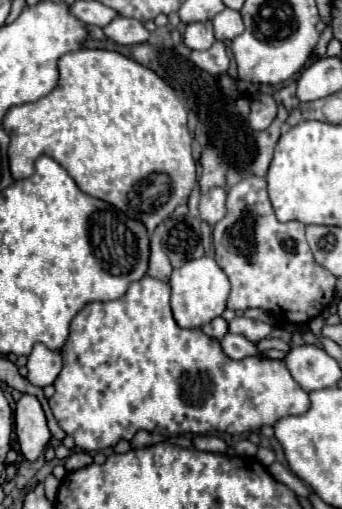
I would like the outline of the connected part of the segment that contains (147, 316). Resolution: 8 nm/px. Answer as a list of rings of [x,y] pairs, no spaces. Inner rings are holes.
[[[145,275],[143,279],[135,281],[133,285],[129,285],[127,293],[121,299],[115,301],[107,301],[107,303],[89,303],[85,305],[75,319],[71,321],[69,327],[69,337],[61,349],[63,355],[63,369],[59,373],[59,377],[55,379],[55,395],[49,399],[51,411],[57,419],[57,423],[61,425],[61,429],[71,435],[75,439],[75,445],[83,451],[103,451],[107,447],[115,447],[121,439],[131,441],[135,437],[137,431],[151,431],[151,433],[161,433],[165,437],[175,437],[181,433],[193,433],[193,435],[205,435],[205,433],[229,433],[229,435],[243,435],[249,431],[257,431],[263,425],[275,425],[279,419],[289,417],[289,415],[303,415],[309,411],[309,393],[301,389],[301,385],[291,377],[289,369],[285,367],[283,361],[271,361],[265,357],[245,357],[241,361],[235,361],[231,357],[227,357],[219,345],[217,339],[207,337],[201,329],[181,329],[171,313],[169,307],[169,295],[171,295],[171,287],[165,281],[153,279],[149,275]]]

